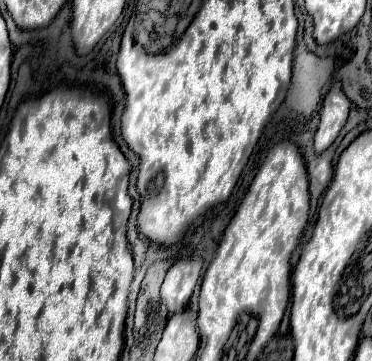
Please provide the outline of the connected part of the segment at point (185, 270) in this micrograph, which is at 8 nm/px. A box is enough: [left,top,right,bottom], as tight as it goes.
[161,259,201,315]

